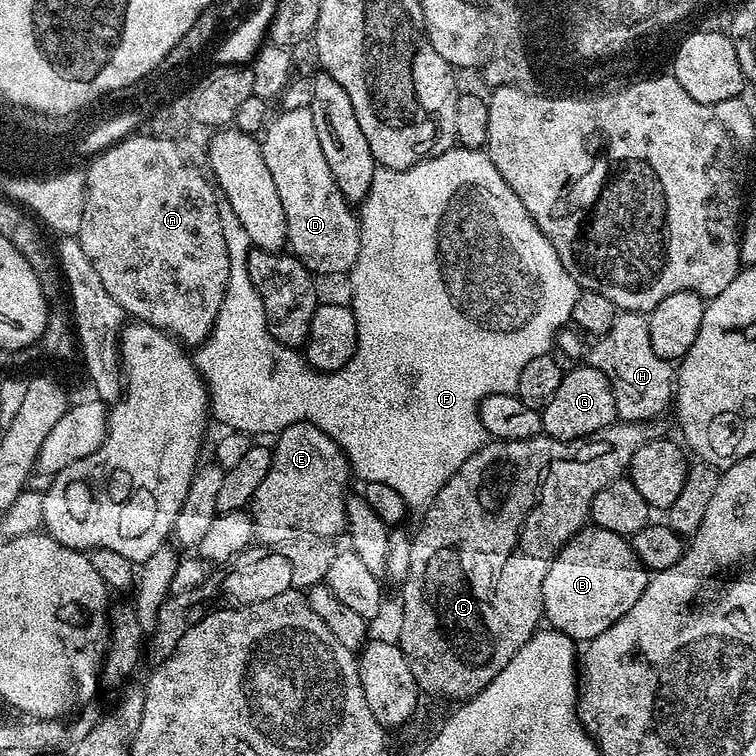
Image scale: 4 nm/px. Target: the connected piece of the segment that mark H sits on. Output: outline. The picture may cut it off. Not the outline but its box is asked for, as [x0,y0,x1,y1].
[600,314,674,422]

